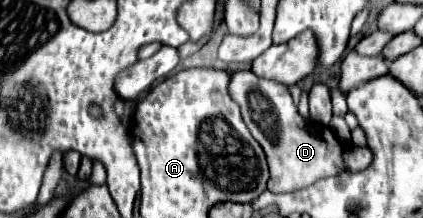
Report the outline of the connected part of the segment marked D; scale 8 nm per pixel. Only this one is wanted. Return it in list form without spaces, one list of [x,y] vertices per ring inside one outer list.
[[[237,71],[231,77],[229,93],[239,103],[243,121],[267,155],[267,165],[271,171],[269,191],[293,193],[329,175],[335,177],[349,171],[343,161],[343,143],[329,127],[313,123],[311,119],[303,119],[287,87],[269,79],[259,79],[251,71]]]

